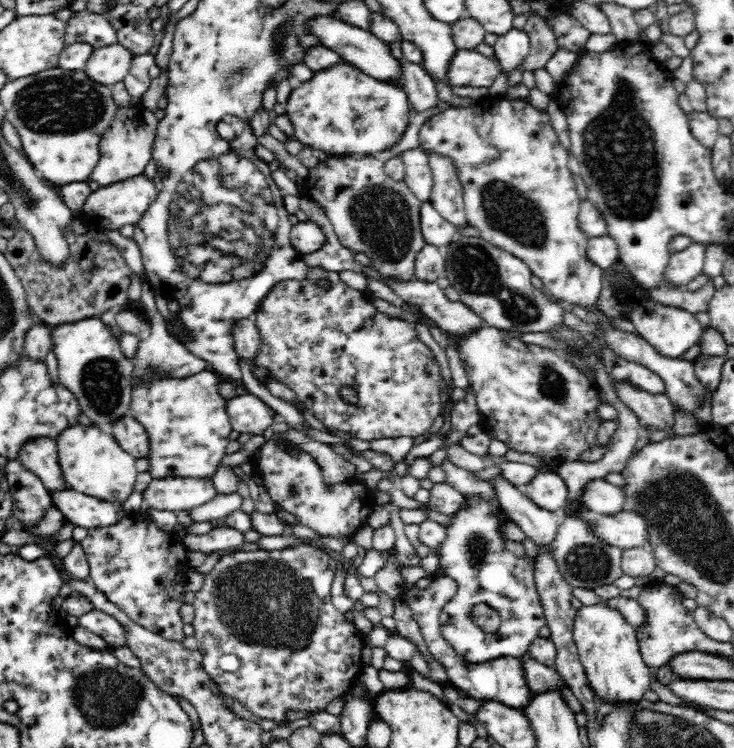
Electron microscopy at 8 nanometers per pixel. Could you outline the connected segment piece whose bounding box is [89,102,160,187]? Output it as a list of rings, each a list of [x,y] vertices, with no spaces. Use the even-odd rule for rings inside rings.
[[[138,102],[130,109],[119,109],[112,128],[108,132],[102,133],[100,160],[98,160],[89,181],[97,182],[100,187],[106,187],[143,174],[146,164],[152,158],[152,145],[159,122],[154,113],[148,112]]]

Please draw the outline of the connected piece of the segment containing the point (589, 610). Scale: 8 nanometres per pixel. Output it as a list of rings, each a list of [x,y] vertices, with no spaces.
[[[601,600],[594,606],[583,606],[576,612],[573,637],[588,684],[601,702],[610,706],[622,706],[622,704],[636,704],[644,700],[644,694],[651,690],[652,674],[655,669],[648,667],[642,659],[635,628],[619,612],[608,608],[606,602]]]

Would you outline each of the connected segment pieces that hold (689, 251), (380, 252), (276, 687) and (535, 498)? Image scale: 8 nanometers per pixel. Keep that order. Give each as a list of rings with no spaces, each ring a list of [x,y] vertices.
[[[692,243],[684,250],[672,252],[670,264],[666,268],[666,279],[672,285],[686,286],[692,278],[704,270],[706,262],[706,245]]]
[[[353,156],[350,159],[330,159],[320,161],[315,168],[309,170],[303,194],[324,209],[339,241],[351,251],[366,254],[371,260],[370,266],[386,277],[400,281],[415,278],[415,260],[420,250],[426,245],[420,224],[420,208],[422,201],[412,193],[405,182],[392,181],[385,174],[384,163],[373,156]]]
[[[297,545],[282,548],[282,550],[256,550],[256,552],[235,551],[224,555],[220,562],[216,562],[213,570],[205,574],[203,588],[196,593],[195,618],[192,625],[198,641],[198,651],[201,653],[203,667],[214,682],[219,685],[229,698],[238,701],[252,716],[260,720],[272,720],[282,726],[288,723],[288,712],[313,712],[324,711],[327,704],[330,704],[337,696],[348,693],[352,686],[360,680],[360,674],[365,668],[362,661],[364,650],[364,633],[360,631],[352,620],[346,617],[334,604],[331,598],[331,586],[334,580],[334,573],[337,571],[338,560],[322,550],[316,550],[311,546]]]
[[[551,471],[537,473],[523,491],[536,506],[548,512],[561,510],[567,495],[566,484]]]

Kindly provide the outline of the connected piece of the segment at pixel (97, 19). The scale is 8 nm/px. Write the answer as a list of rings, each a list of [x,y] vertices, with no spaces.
[[[73,11],[65,21],[65,43],[88,42],[96,48],[110,46],[117,42],[116,31],[102,15]]]

